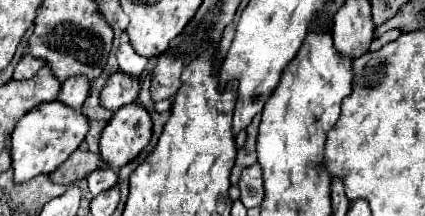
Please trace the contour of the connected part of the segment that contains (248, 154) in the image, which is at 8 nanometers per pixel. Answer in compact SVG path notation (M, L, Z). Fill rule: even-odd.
M256 115L256 117L252 119L252 123L248 125L248 129L246 129L246 133L248 133L248 137L246 137L246 145L238 151L238 155L236 155L236 165L234 165L232 175L230 175L232 185L238 183L240 173L242 173L244 167L254 165L254 163L258 161L258 159L256 159L256 133L258 133L258 125L260 125L260 115Z

